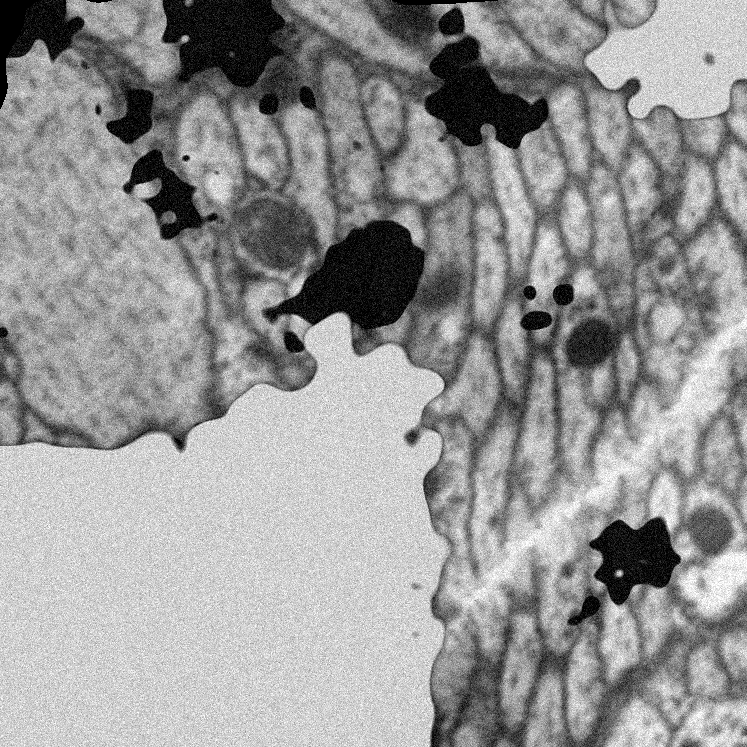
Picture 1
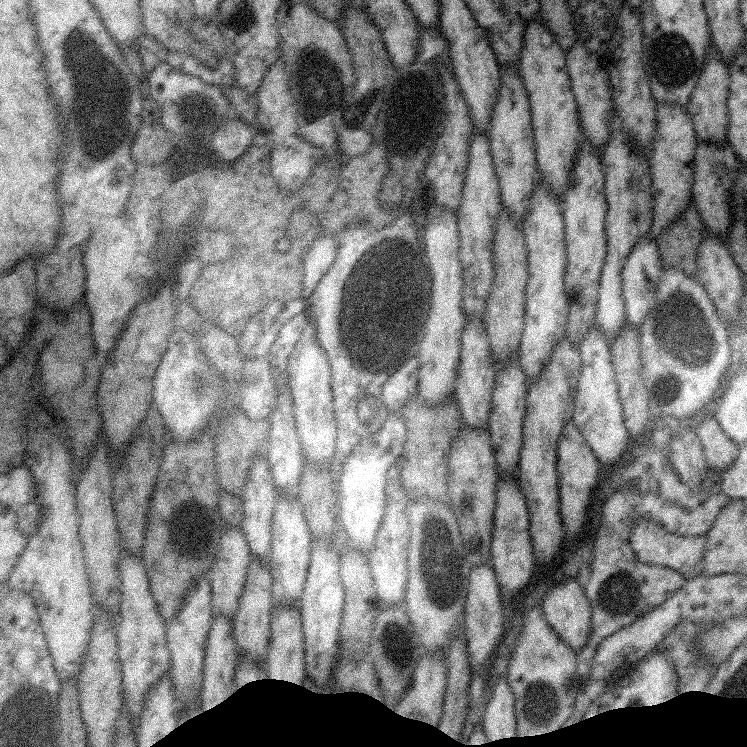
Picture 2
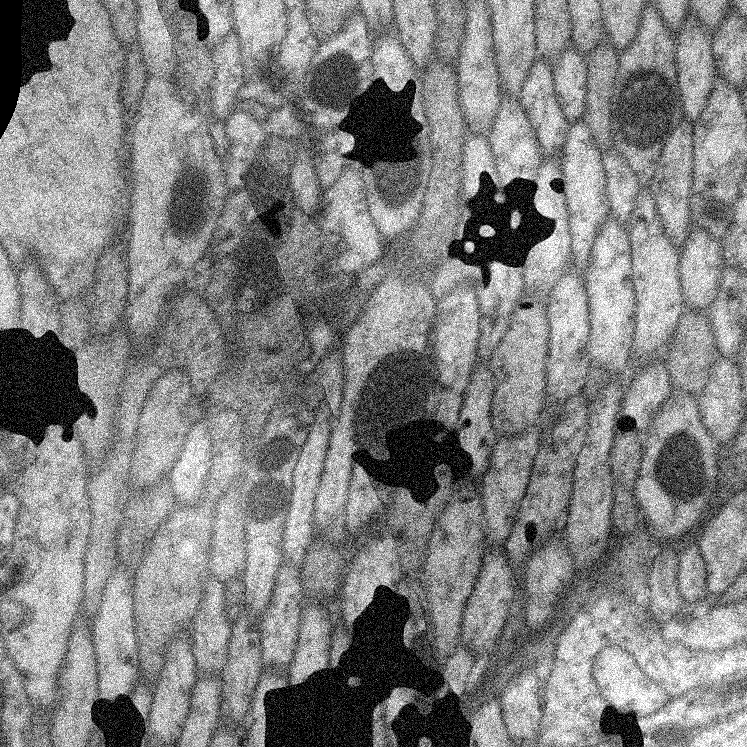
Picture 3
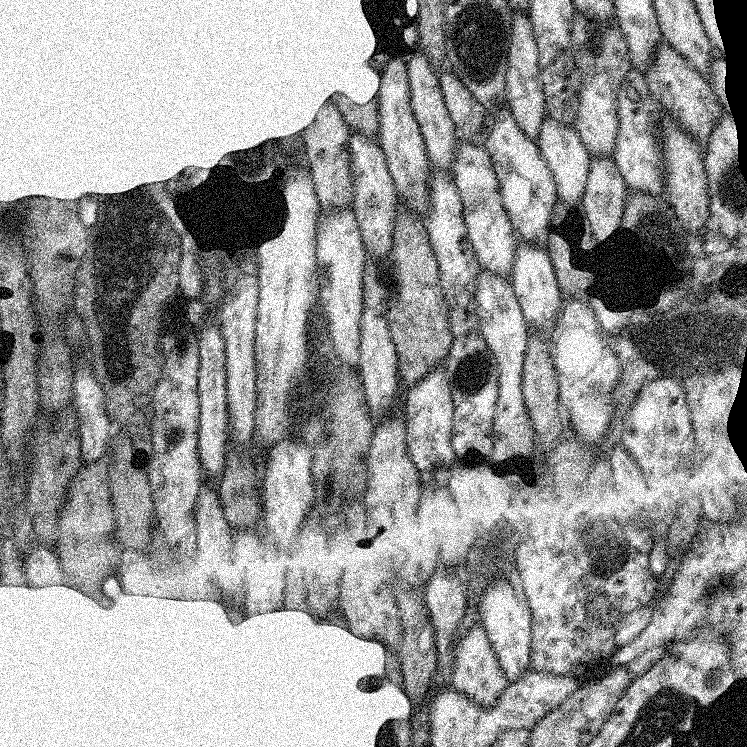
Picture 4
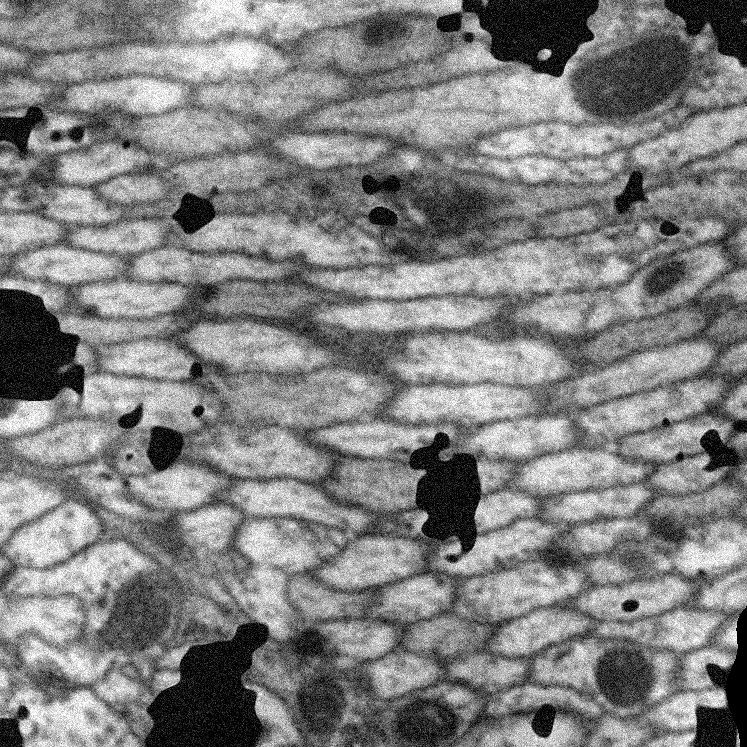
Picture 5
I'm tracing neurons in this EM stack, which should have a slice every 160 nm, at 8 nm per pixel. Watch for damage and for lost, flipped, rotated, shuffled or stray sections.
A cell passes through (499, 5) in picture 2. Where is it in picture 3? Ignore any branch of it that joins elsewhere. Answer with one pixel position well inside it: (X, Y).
(572, 78)

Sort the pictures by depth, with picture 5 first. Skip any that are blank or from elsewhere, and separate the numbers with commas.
5, 4, 3, 2, 1

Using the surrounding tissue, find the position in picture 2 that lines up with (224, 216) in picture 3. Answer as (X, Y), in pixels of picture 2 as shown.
(127, 128)

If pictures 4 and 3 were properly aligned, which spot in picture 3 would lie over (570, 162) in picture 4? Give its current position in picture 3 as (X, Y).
(702, 235)

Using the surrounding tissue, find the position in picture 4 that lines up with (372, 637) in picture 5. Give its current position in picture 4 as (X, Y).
(563, 287)

